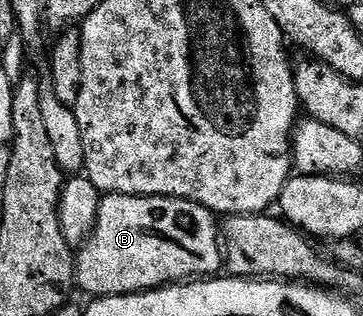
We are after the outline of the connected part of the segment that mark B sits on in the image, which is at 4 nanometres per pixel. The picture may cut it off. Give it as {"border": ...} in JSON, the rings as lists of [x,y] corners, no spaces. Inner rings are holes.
{"border":[[[107,194],[103,196],[103,201],[97,214],[95,223],[95,233],[88,238],[86,244],[78,249],[75,262],[75,282],[78,291],[88,292],[88,297],[102,298],[104,296],[125,296],[132,292],[150,292],[152,288],[165,288],[168,284],[178,284],[180,282],[191,282],[196,278],[211,278],[216,275],[215,271],[223,268],[223,250],[219,238],[220,221],[216,213],[210,212],[205,206],[197,202],[189,202],[181,198],[172,196],[117,196]]]}

